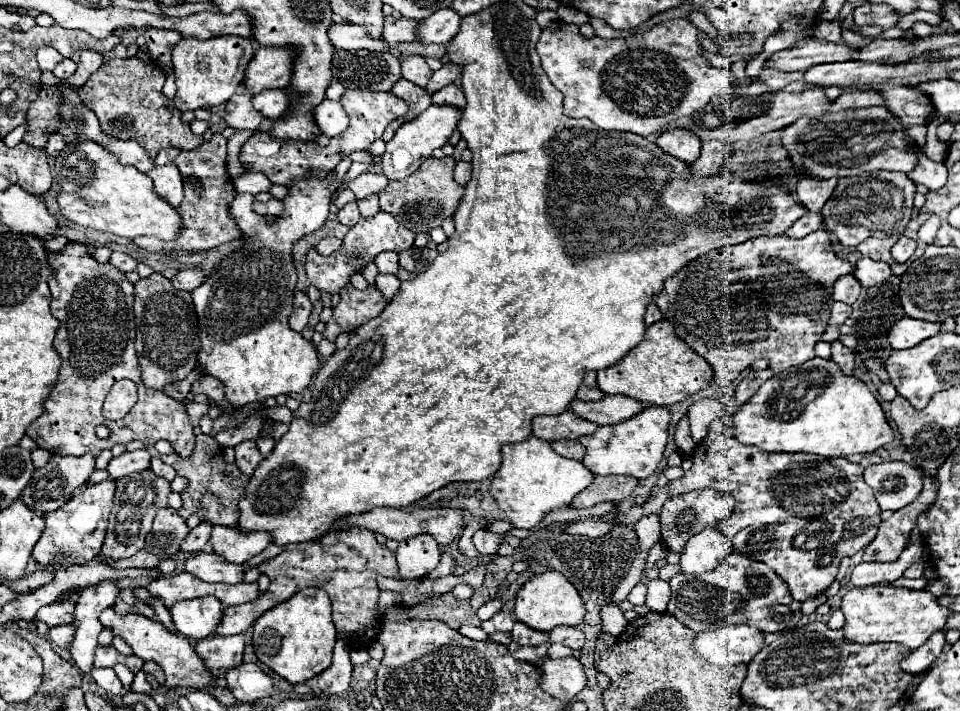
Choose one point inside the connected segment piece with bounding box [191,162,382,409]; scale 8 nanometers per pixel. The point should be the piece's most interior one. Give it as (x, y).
(243, 306)

